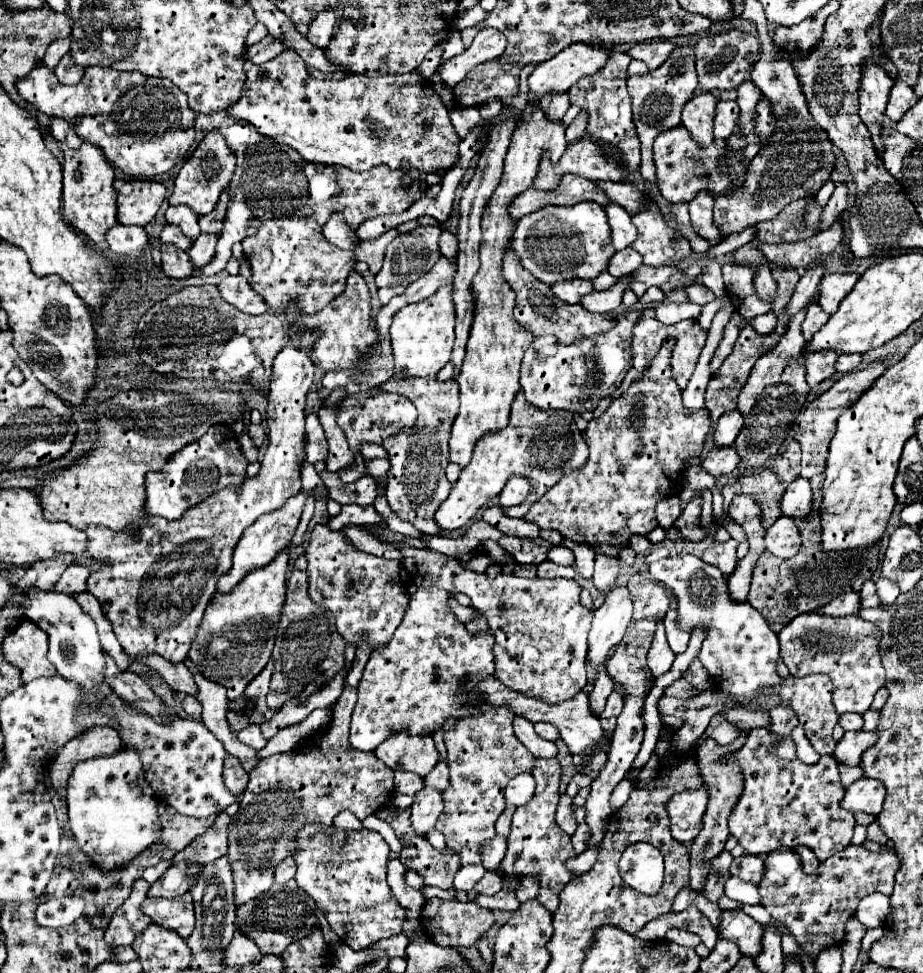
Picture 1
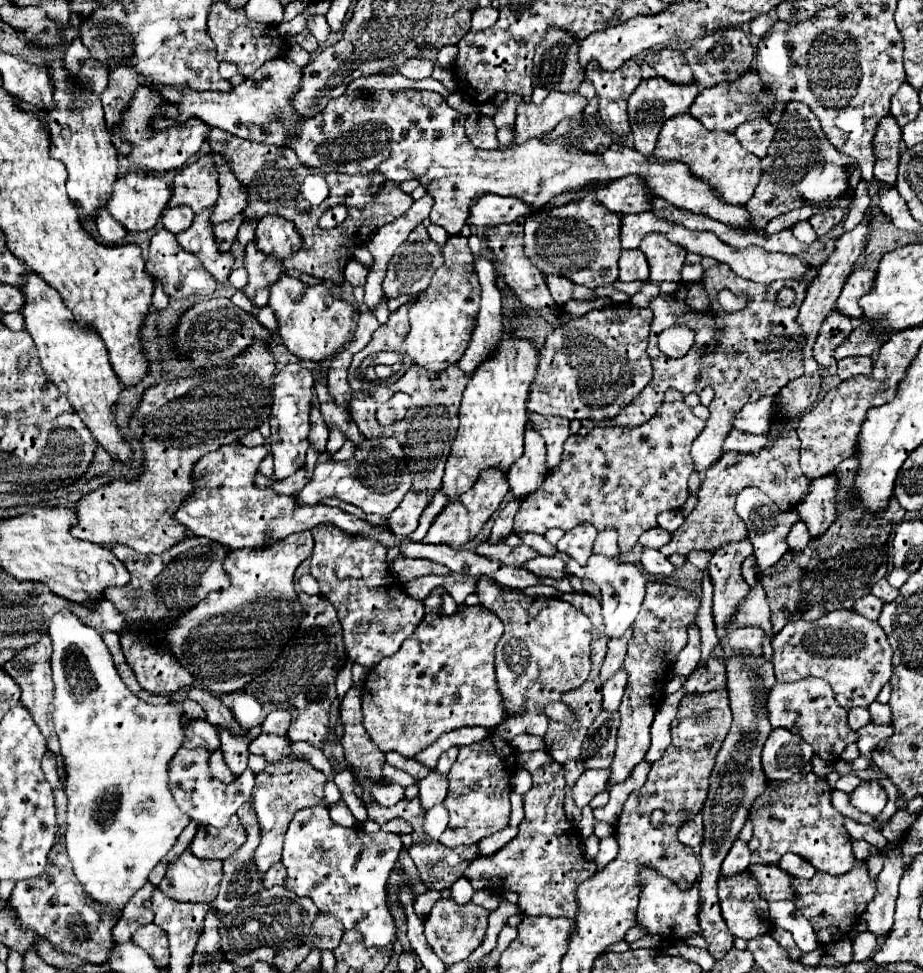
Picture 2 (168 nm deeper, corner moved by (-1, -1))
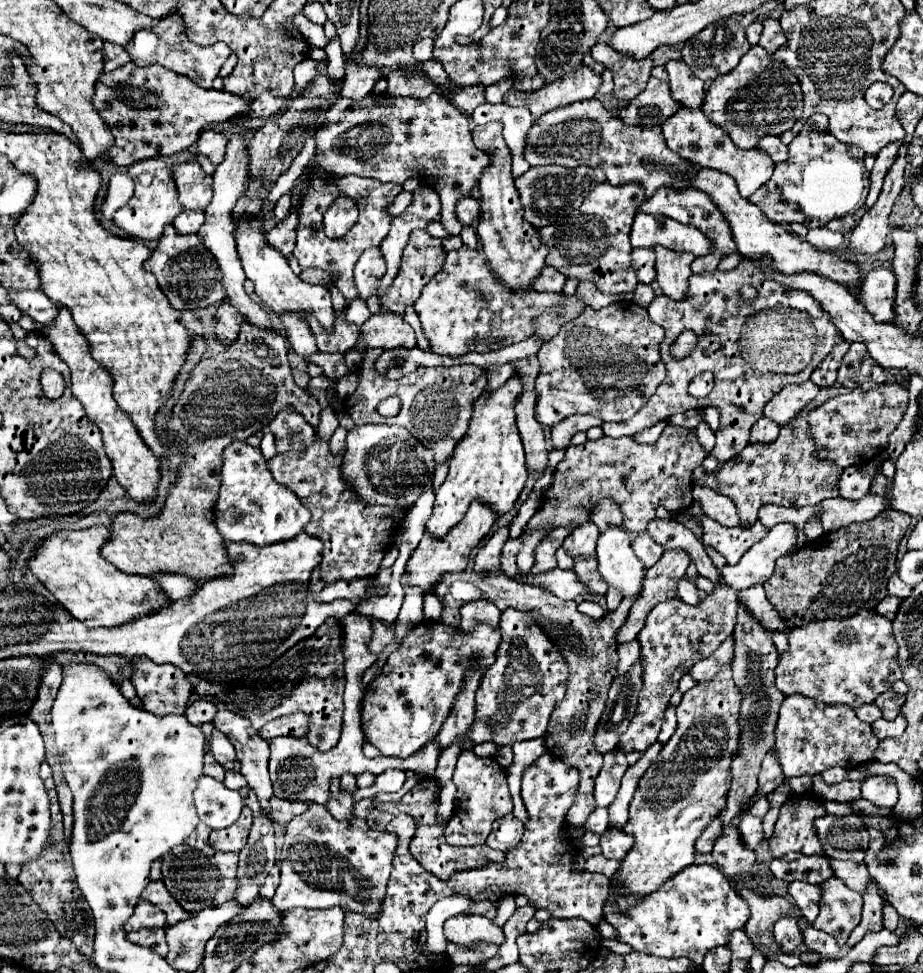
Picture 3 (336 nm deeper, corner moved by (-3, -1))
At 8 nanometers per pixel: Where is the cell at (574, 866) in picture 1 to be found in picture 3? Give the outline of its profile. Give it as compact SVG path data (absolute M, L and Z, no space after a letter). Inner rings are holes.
M609 828L601 834L601 850L603 850L603 856L607 858L615 858L615 860L623 860L623 856L631 850L631 836L627 836L623 830L615 830L615 828Z

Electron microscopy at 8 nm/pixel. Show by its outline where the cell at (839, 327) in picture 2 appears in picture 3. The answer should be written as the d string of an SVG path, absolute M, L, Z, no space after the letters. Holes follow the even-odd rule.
M849 342L839 344L839 346L819 364L819 368L813 372L811 380L813 380L815 384L819 384L821 388L829 388L831 384L835 384L835 380L837 380L837 370L839 370L841 360L843 360L843 356L847 354L849 346L851 346Z

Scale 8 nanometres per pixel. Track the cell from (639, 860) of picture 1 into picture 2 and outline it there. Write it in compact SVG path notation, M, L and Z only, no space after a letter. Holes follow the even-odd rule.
M643 868L639 880L641 880L641 896L639 896L637 922L641 926L645 926L653 934L663 934L667 940L679 940L689 934L699 934L697 884L689 892L681 892L665 876L661 876L659 872L653 872L653 868Z

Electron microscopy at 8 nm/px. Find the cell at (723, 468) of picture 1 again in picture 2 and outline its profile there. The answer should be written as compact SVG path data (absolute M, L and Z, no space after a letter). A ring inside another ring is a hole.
M731 430L729 436L725 438L723 452L753 454L753 452L759 452L761 448L765 448L765 444L767 444L767 436L753 436L753 434L745 434L739 430Z

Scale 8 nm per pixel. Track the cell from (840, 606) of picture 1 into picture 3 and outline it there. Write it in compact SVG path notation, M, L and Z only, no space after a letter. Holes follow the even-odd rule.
M887 596L883 602L879 602L879 606L875 608L875 612L879 612L881 616L893 620L893 618L895 618L895 612L899 610L899 604L901 604L901 602L903 602L903 600L897 598L897 596Z

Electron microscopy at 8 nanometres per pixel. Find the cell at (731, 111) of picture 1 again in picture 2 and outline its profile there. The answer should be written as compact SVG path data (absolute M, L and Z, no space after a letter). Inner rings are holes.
M757 118L757 120L747 120L745 124L739 124L733 134L747 152L763 158L767 154L767 146L773 140L775 126L771 126L765 118L761 120Z

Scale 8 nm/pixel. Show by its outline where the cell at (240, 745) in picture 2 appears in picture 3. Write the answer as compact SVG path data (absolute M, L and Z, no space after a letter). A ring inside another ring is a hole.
M227 772L225 774L225 782L223 782L227 788L231 788L231 790L237 790L243 798L247 798L249 796L249 786L247 786L247 780L241 776L241 772Z

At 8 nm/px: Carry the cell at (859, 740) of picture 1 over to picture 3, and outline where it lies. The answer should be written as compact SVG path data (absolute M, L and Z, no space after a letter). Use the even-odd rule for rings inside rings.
M897 716L895 720L875 720L873 724L873 734L879 738L879 740L885 740L889 736L901 736L905 732L905 726L907 726L907 720L903 716Z

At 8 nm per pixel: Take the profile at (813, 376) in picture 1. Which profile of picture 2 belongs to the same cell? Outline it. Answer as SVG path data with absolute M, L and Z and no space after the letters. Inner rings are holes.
M853 320L853 324L855 324L855 328L853 328L851 336L847 336L847 340L843 340L839 344L839 348L833 350L833 364L827 370L819 368L819 372L821 372L823 378L835 374L835 366L837 366L837 362L841 358L849 358L849 356L871 356L877 350L877 344L887 342L887 336L871 338L869 336L871 324L867 324L865 320Z

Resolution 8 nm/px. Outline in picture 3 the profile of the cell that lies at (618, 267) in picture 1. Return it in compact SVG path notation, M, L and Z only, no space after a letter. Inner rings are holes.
M635 248L631 256L633 256L633 268L637 272L637 280L643 284L651 284L655 280L655 252L653 252L653 248Z

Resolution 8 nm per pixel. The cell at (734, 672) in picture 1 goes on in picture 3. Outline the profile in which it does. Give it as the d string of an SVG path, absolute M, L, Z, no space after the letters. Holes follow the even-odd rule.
M647 532L635 536L633 542L631 542L631 546L633 546L633 552L635 552L637 558L643 562L645 568L651 568L651 566L659 560L659 550L661 550L661 548L659 548L659 544L655 544L655 542L651 540L651 536L647 536Z

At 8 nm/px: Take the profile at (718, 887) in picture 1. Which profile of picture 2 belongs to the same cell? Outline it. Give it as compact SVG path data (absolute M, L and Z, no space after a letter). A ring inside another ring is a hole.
M735 840L735 844L731 846L727 858L723 860L721 878L729 878L737 872L743 872L749 866L749 858L751 858L751 850L747 848L747 844L741 842L741 840Z

